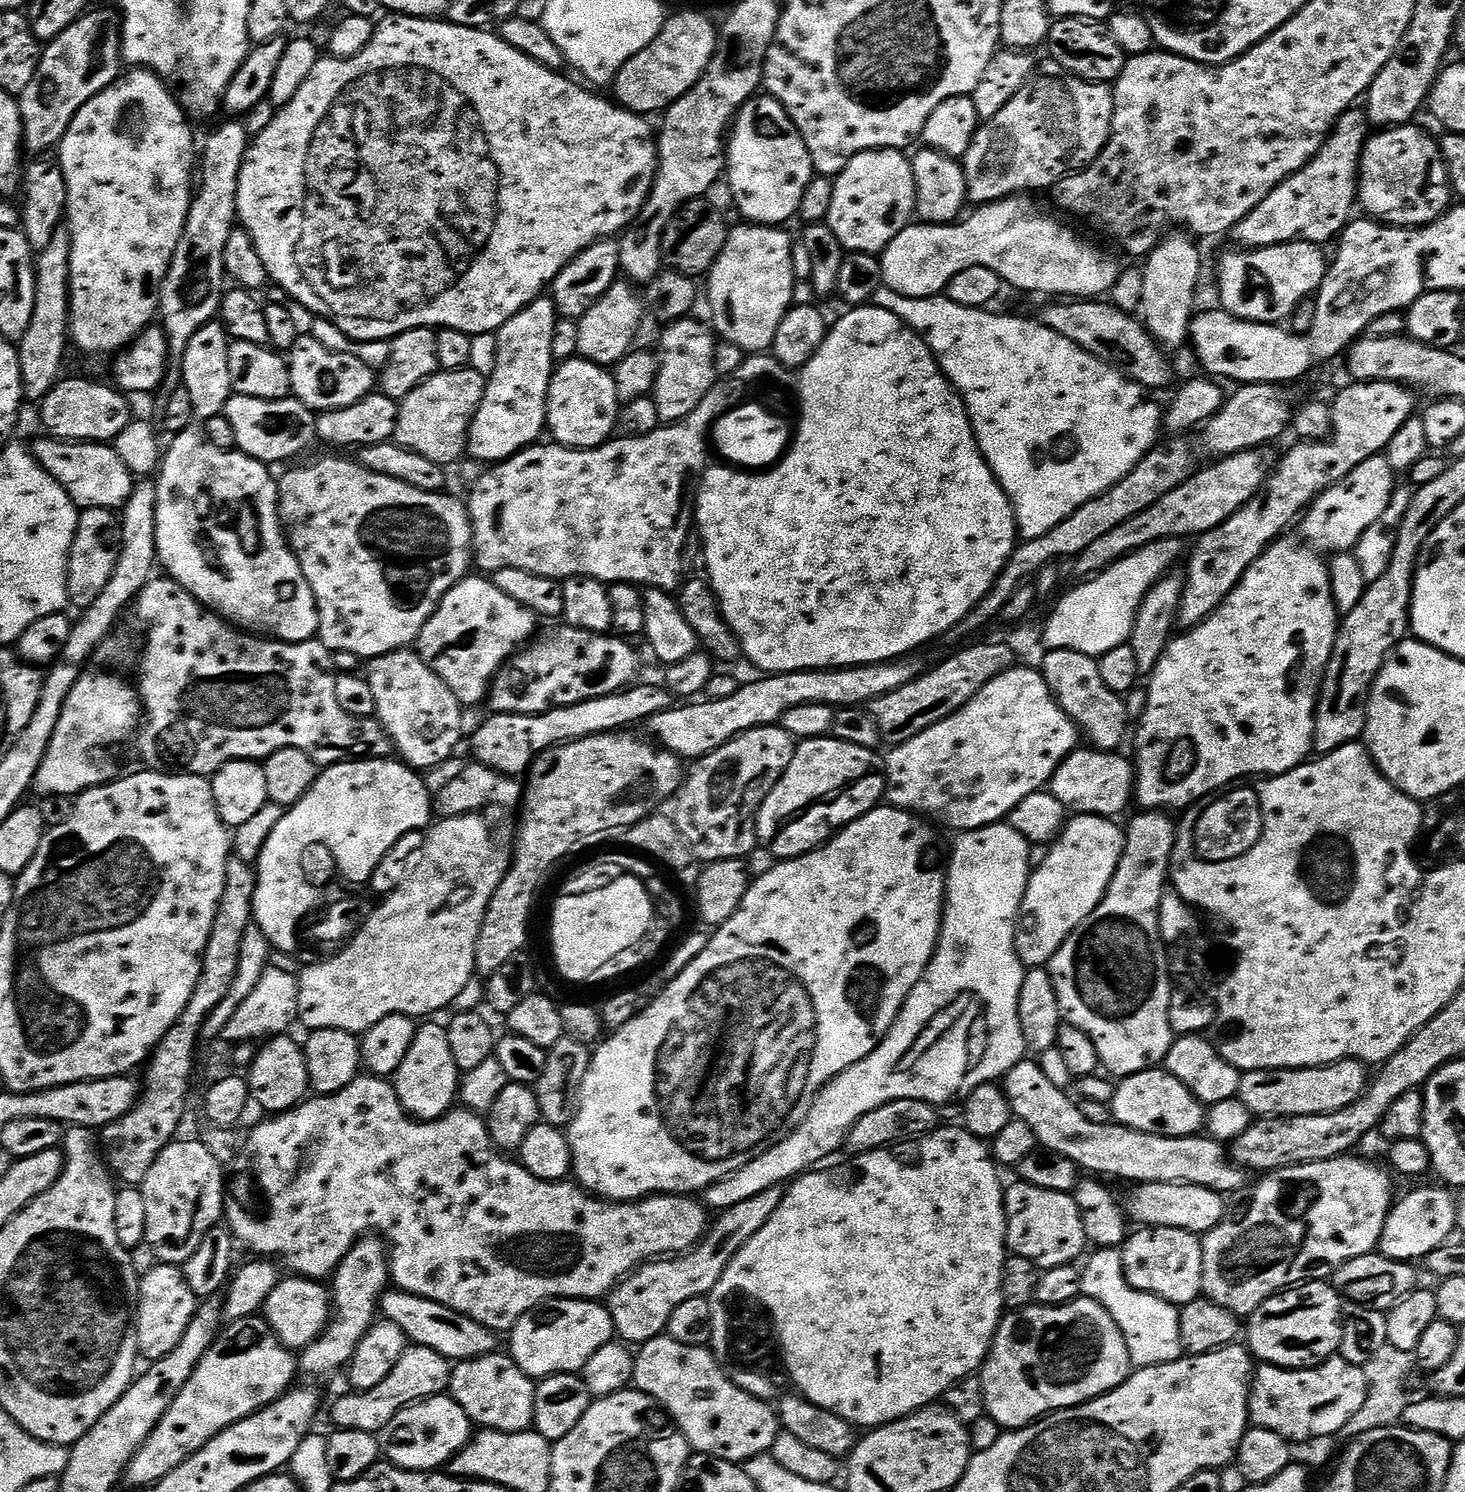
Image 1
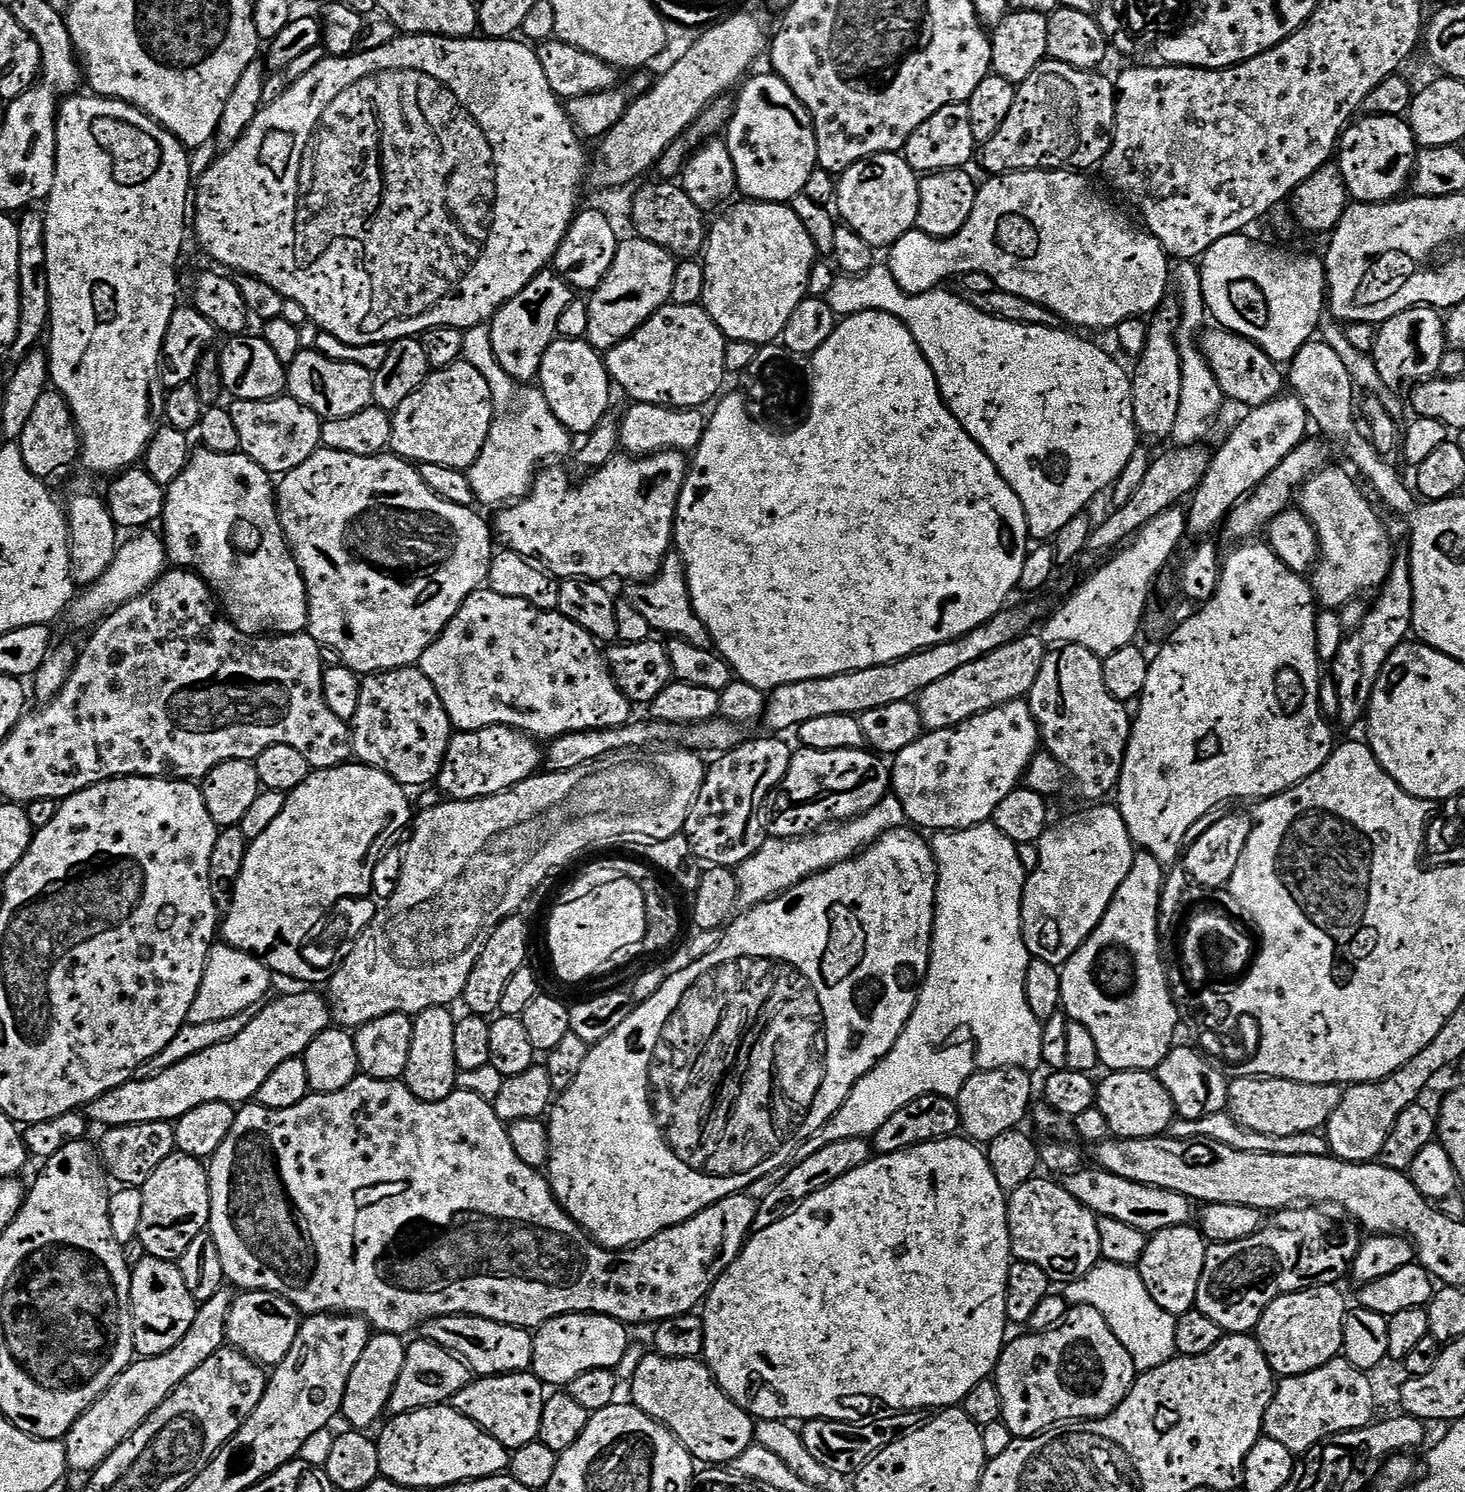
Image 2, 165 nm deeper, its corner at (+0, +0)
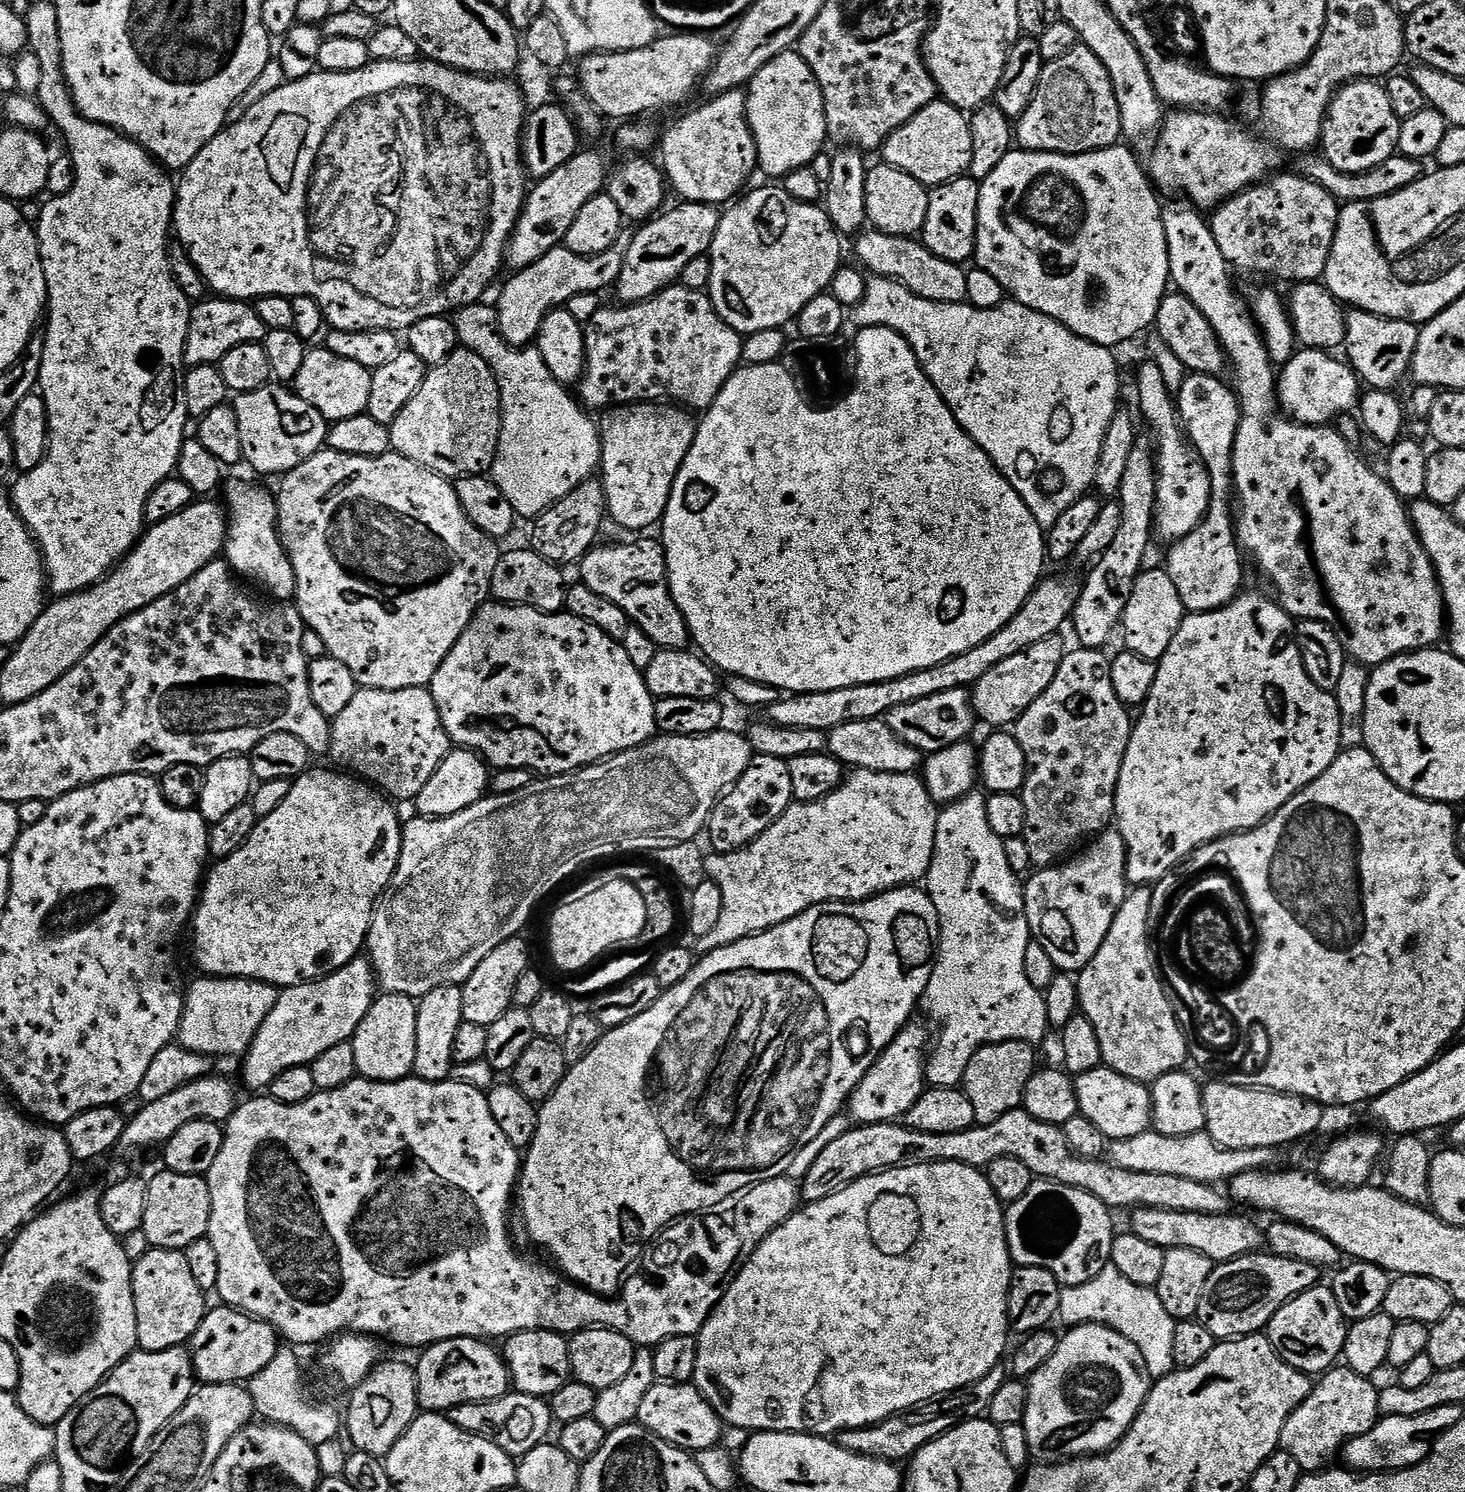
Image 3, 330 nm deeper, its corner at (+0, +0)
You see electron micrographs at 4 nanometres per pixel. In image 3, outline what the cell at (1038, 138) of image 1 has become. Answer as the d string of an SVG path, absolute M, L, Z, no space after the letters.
M1077 43L1062 58L1045 63L1030 106L1014 124L1015 143L1025 152L1077 156L1111 148L1121 136L1118 98L1110 74L1082 43Z

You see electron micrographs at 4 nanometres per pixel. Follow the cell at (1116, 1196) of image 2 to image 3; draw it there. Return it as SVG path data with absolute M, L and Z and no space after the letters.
M1134 1208L1130 1212L1130 1230L1138 1238L1154 1242L1154 1246L1159 1248L1198 1250L1198 1254L1206 1254L1206 1258L1210 1258L1213 1265L1225 1264L1243 1256L1259 1253L1262 1248L1262 1228L1250 1217L1235 1216L1234 1212L1229 1210L1222 1214L1186 1214L1186 1210Z

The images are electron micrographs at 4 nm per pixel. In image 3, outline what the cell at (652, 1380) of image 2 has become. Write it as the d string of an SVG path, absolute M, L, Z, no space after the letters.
M656 1382L642 1399L638 1423L649 1428L666 1443L682 1448L689 1454L715 1448L721 1443L725 1425L720 1415L706 1402L706 1398L696 1389L695 1383L665 1384Z

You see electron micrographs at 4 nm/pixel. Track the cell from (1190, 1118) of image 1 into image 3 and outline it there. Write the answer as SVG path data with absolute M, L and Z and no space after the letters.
M1103 1066L1075 1077L1075 1082L1080 1107L1079 1115L1090 1118L1090 1122L1094 1122L1094 1126L1098 1126L1098 1130L1102 1130L1102 1134L1109 1141L1134 1138L1134 1134L1142 1134L1152 1128L1152 1090L1147 1083L1131 1080L1112 1068Z

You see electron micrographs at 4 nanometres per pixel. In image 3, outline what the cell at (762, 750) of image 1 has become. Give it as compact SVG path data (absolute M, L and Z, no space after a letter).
M753 755L750 766L719 800L710 814L706 825L706 837L712 843L712 852L733 852L745 848L754 838L761 836L766 829L794 803L790 786L788 761Z

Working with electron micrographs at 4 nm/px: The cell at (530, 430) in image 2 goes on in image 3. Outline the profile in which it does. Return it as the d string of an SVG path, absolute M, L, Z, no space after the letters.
M481 302L459 309L454 319L460 339L459 347L478 354L478 358L482 358L482 362L490 366L498 382L500 441L490 469L490 478L496 483L498 490L502 490L517 517L535 518L552 504L566 498L566 494L573 492L579 484L593 479L600 466L600 429L597 421L591 420L588 417L591 415L582 407L581 401L573 393L572 397L568 393L571 391L557 382L554 374L550 374L539 347L513 348L505 342L500 333L500 325L496 323L496 309L491 303Z

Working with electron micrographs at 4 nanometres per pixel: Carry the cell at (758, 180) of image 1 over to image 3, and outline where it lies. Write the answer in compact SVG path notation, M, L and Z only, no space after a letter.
M789 50L770 58L746 85L749 128L757 146L759 171L783 178L794 170L807 168L828 140L826 110L818 78L806 66L799 51Z

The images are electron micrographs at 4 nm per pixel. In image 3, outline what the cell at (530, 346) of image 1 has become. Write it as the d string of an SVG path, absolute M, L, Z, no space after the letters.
M622 234L614 242L614 246L610 246L610 250L597 256L579 256L561 246L542 254L538 262L512 274L516 276L505 282L504 289L500 292L500 301L495 301L494 304L496 323L500 325L500 333L505 342L513 348L531 345L539 337L542 322L552 309L565 307L568 300L574 298L574 294L603 293L604 288L611 289L618 274L622 274L631 241L631 235Z

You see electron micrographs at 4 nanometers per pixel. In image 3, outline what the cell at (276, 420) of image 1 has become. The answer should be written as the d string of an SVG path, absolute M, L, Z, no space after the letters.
M265 386L263 388L259 388L258 390L254 390L253 392L242 392L239 393L235 397L234 407L236 413L238 414L238 431L242 433L242 450L244 451L244 459L243 463L245 465L249 464L250 467L253 468L256 472L261 472L264 476L276 476L279 477L281 474L289 472L290 470L294 470L301 464L302 462L306 462L311 456L318 451L321 451L325 447L326 441L328 439L328 429L330 427L329 421L324 419L322 413L318 410L314 410L314 406L310 406L310 402L306 402L300 396L297 396L295 391L286 389L284 386L276 386L280 388L272 388L273 386Z

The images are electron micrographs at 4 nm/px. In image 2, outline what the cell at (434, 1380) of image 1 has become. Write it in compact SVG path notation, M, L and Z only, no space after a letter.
M417 1338L408 1344L406 1362L392 1391L388 1412L392 1416L401 1416L419 1408L431 1408L434 1404L448 1404L452 1396L458 1394L458 1390L462 1390L469 1383L470 1369L459 1356L434 1342Z

